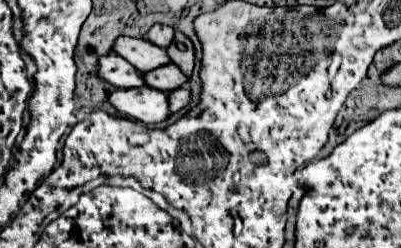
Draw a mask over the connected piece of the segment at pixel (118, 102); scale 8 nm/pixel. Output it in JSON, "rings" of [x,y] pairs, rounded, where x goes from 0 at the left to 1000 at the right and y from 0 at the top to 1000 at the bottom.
{"rings":[[[374,347],[354,355],[294,355],[274,387],[279,427],[304,460],[359,500],[409,492],[429,452],[419,419],[419,379]]]}

